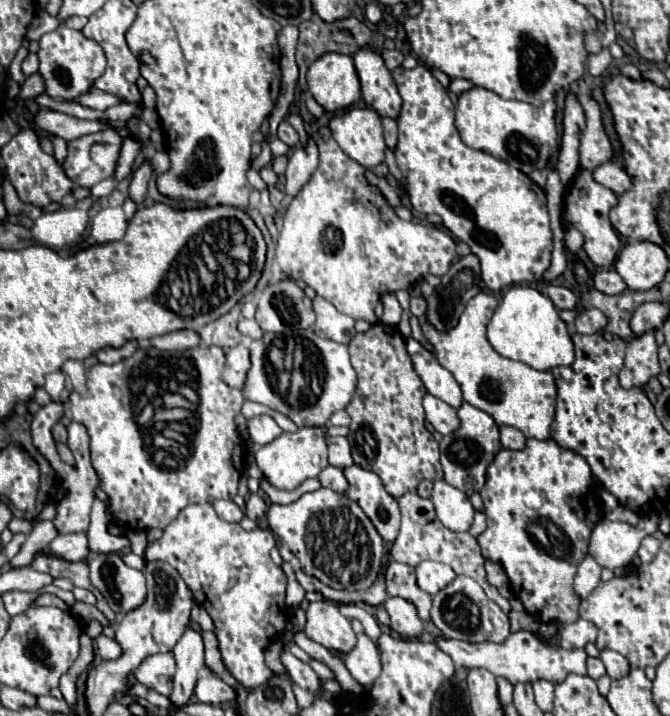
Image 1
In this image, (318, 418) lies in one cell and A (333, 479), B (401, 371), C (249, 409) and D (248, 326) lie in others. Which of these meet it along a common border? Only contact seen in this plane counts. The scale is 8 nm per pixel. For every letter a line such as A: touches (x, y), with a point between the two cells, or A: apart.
A: apart
B: touches (355, 373)
C: touches (259, 403)
D: touches (257, 339)

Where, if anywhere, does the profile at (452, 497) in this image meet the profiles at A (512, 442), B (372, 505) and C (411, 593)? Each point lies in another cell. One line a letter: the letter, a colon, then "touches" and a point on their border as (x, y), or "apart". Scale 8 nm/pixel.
A: apart
B: apart
C: apart

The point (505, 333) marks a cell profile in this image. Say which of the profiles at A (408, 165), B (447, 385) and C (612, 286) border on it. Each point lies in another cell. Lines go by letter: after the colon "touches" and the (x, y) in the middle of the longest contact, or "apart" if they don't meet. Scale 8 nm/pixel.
A: touches (523, 285)
B: apart
C: apart

